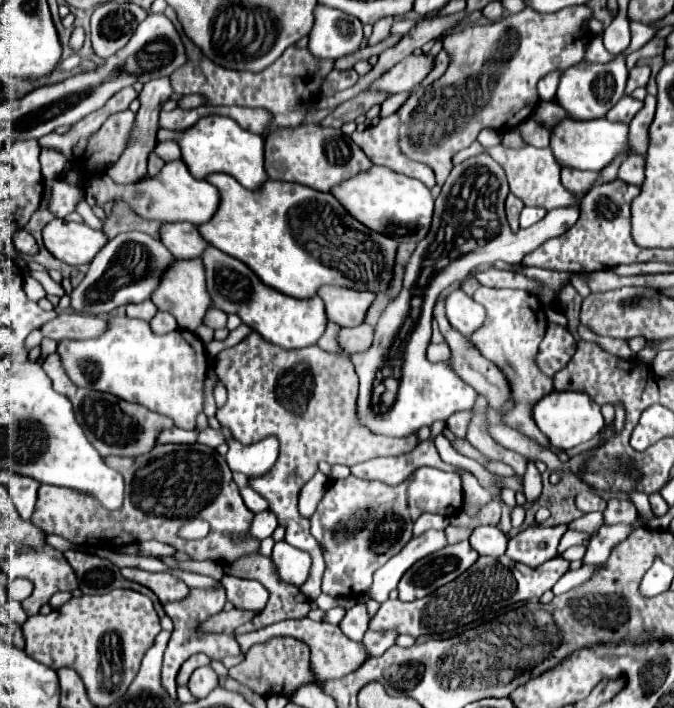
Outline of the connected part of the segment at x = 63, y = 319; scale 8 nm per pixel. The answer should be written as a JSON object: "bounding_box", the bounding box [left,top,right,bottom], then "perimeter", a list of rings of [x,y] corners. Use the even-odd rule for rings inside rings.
{"bounding_box":[41,313,107,341],"perimeter":[[[59,313],[53,321],[41,327],[43,337],[63,341],[63,339],[93,339],[103,335],[107,329],[105,317],[83,315],[83,313]]]}

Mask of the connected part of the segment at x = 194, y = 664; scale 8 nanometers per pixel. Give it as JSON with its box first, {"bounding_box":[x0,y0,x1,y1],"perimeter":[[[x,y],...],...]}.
{"bounding_box":[177,653,209,685],"perimeter":[[[197,653],[197,655],[191,655],[179,669],[179,675],[177,675],[177,683],[179,685],[187,685],[189,681],[189,675],[197,669],[197,667],[203,667],[203,665],[209,665],[209,657],[205,653]]]}

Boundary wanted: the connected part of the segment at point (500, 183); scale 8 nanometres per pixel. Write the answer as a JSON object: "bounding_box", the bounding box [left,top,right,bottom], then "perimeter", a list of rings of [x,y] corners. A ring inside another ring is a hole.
{"bounding_box":[351,155,583,437],"perimeter":[[[477,155],[455,165],[447,177],[441,195],[435,199],[429,233],[417,243],[409,263],[405,265],[401,293],[381,313],[375,325],[371,347],[363,353],[351,355],[361,383],[357,403],[359,421],[365,421],[365,427],[371,431],[391,437],[405,437],[423,425],[431,425],[437,419],[447,419],[455,411],[473,409],[477,397],[475,389],[461,381],[449,365],[431,363],[425,357],[425,349],[431,339],[431,313],[437,297],[453,283],[463,281],[475,267],[495,261],[521,263],[523,257],[541,243],[565,233],[571,225],[575,225],[579,217],[579,201],[583,197],[577,195],[575,205],[553,209],[539,221],[539,225],[513,235],[503,211],[503,193],[509,193],[505,171],[489,155]],[[385,367],[399,369],[401,377],[395,401],[383,413],[379,413],[383,393],[377,393],[375,383],[383,381],[381,371]]]}

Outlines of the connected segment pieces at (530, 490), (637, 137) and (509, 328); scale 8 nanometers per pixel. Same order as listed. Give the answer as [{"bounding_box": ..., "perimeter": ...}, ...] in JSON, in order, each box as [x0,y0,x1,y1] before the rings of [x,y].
[{"bounding_box":[523,461,543,503],"perimeter":[[[533,461],[527,463],[527,471],[525,471],[525,475],[523,475],[523,481],[525,481],[523,493],[525,493],[525,497],[527,497],[527,503],[535,503],[537,497],[541,495],[543,485],[541,485],[541,473],[537,471],[537,467],[535,467]]]},{"bounding_box":[627,95,657,155],"perimeter":[[[647,95],[643,109],[629,123],[629,135],[627,135],[629,149],[637,151],[641,155],[645,155],[645,149],[647,149],[647,131],[653,121],[653,115],[655,115],[655,103],[657,103],[655,97]]]},{"bounding_box":[471,287,553,449],"perimeter":[[[479,287],[475,291],[473,299],[485,307],[487,321],[477,333],[473,333],[471,343],[477,347],[477,351],[485,359],[493,361],[503,371],[503,375],[509,381],[511,399],[515,403],[509,413],[503,413],[503,423],[511,429],[517,429],[525,437],[533,439],[543,449],[549,449],[551,447],[549,439],[539,431],[539,427],[535,425],[535,421],[531,417],[531,407],[541,397],[545,397],[547,393],[553,391],[551,377],[541,373],[541,369],[535,363],[537,347],[539,347],[539,343],[545,335],[545,329],[547,329],[547,319],[545,319],[545,313],[543,313],[543,307],[541,307],[539,299],[525,293],[525,291],[489,289],[489,287]]]}]

